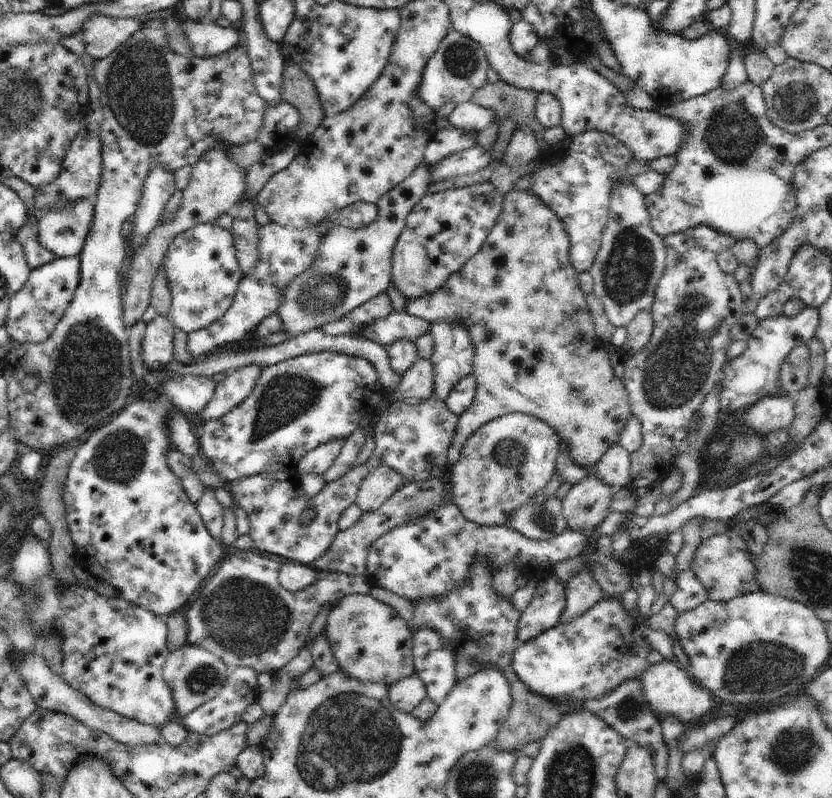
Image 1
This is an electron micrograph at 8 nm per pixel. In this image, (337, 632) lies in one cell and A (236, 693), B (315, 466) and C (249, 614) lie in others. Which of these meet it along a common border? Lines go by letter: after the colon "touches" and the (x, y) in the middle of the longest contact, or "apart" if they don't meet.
A: apart
B: apart
C: touches (353, 593)

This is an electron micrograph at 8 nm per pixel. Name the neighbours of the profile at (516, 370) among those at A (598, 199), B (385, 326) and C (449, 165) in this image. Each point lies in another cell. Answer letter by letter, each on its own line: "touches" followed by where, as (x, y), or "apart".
A: touches (561, 225)
B: touches (416, 317)
C: apart

